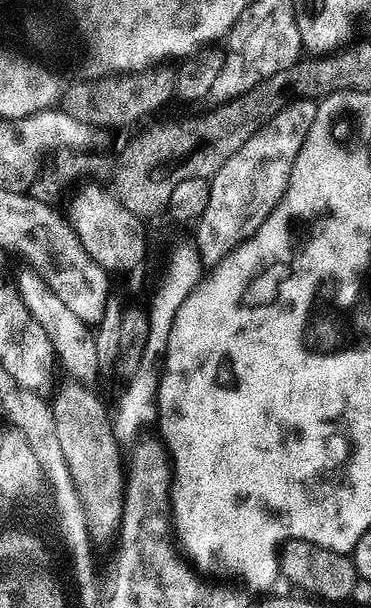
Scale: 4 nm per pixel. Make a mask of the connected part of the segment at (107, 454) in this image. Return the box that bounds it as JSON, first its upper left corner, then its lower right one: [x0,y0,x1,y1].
[51,381,126,540]

